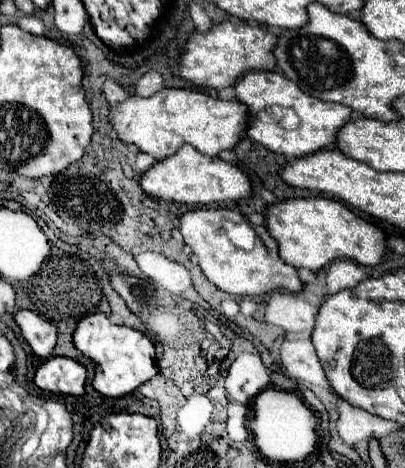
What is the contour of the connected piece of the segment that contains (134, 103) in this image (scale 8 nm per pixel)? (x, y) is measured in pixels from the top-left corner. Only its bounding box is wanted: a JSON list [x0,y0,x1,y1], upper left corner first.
[111,88,249,160]

